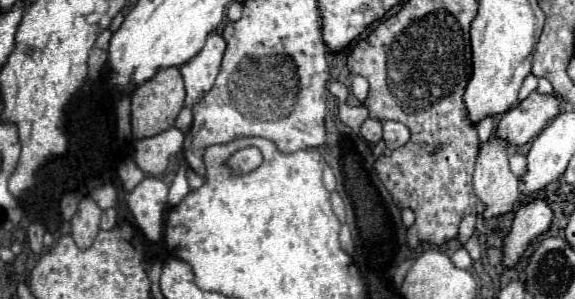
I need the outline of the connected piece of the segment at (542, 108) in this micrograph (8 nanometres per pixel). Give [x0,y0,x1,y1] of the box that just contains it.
[495,92,559,146]

